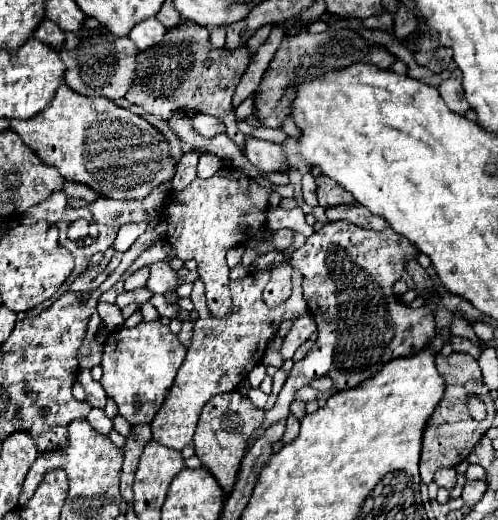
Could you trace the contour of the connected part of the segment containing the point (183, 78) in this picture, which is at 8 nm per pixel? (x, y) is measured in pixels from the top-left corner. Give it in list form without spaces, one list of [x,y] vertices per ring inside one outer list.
[[[183,21],[183,25],[167,33],[167,43],[161,43],[159,47],[141,51],[137,55],[139,83],[131,87],[125,99],[163,119],[169,119],[175,111],[181,111],[181,107],[203,115],[215,115],[225,123],[227,135],[233,139],[233,143],[243,147],[247,137],[237,127],[235,113],[231,109],[231,97],[249,61],[251,53],[247,51],[247,47],[239,47],[239,51],[211,49],[209,31],[205,27],[199,27],[197,23]]]

